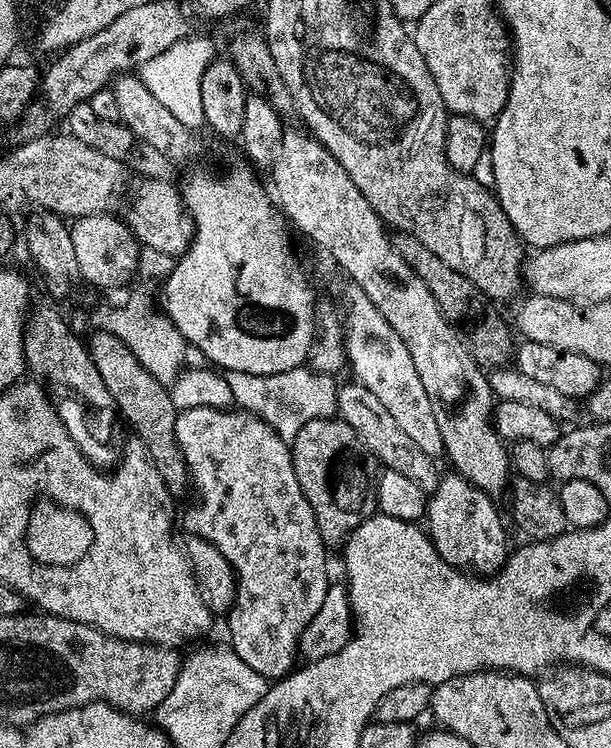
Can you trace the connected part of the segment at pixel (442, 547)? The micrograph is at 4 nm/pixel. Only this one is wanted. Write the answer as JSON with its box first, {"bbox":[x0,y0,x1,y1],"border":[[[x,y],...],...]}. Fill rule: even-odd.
{"bbox":[426,475,508,574],"border":[[[441,475],[437,488],[428,497],[426,531],[432,544],[450,566],[469,574],[495,574],[508,560],[508,532],[489,493],[474,486],[465,476]]]}

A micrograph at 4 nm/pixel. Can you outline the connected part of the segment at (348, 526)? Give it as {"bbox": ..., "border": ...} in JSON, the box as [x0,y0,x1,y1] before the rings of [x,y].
{"bbox":[290,418,377,545],"border":[[[331,418],[312,420],[306,422],[297,436],[290,441],[292,449],[292,461],[294,462],[294,474],[298,478],[298,486],[302,486],[302,494],[310,502],[310,506],[316,515],[318,530],[322,534],[325,545],[343,545],[348,535],[353,532],[365,518],[377,511],[376,490],[374,487],[374,472],[368,465],[369,453],[358,434],[344,419]]]}

